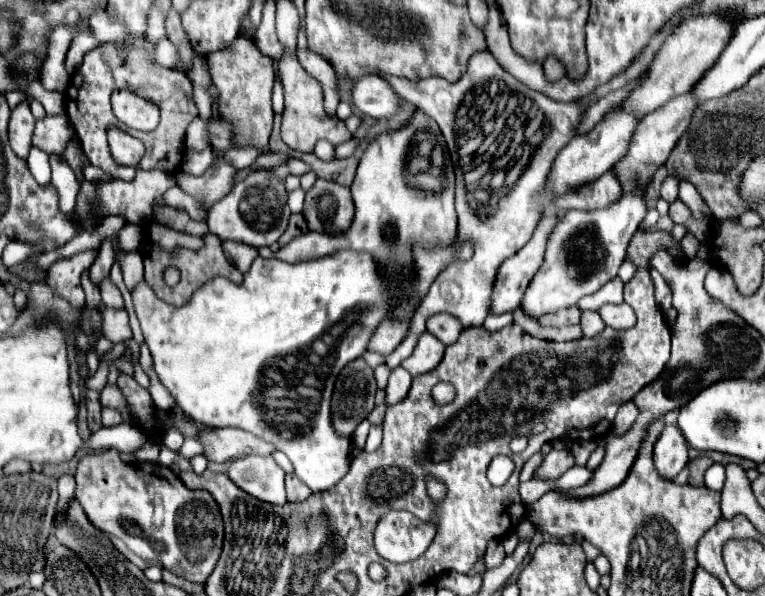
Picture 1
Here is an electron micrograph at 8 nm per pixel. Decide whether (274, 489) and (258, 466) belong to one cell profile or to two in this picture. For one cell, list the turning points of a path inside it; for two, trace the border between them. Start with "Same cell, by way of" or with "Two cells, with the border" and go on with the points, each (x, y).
Same cell, by way of (265, 478)

